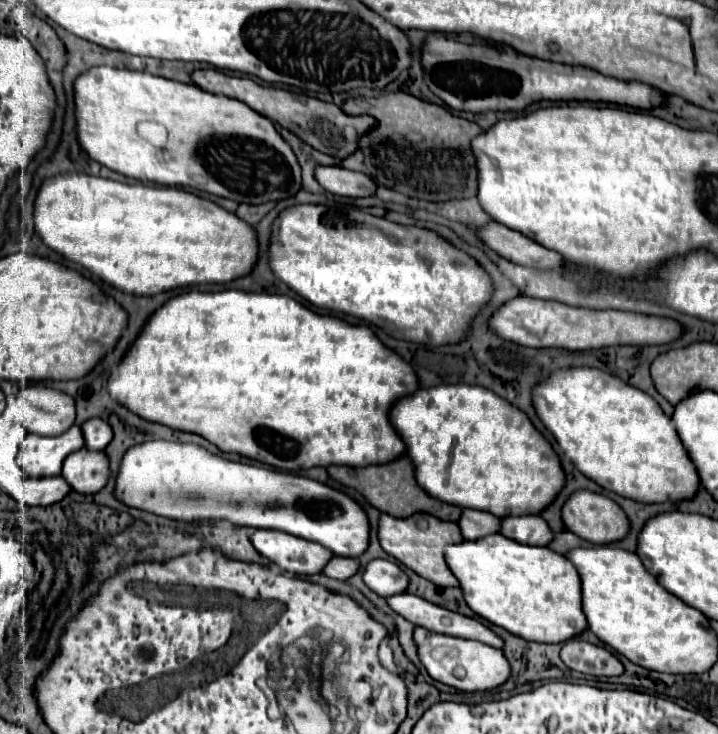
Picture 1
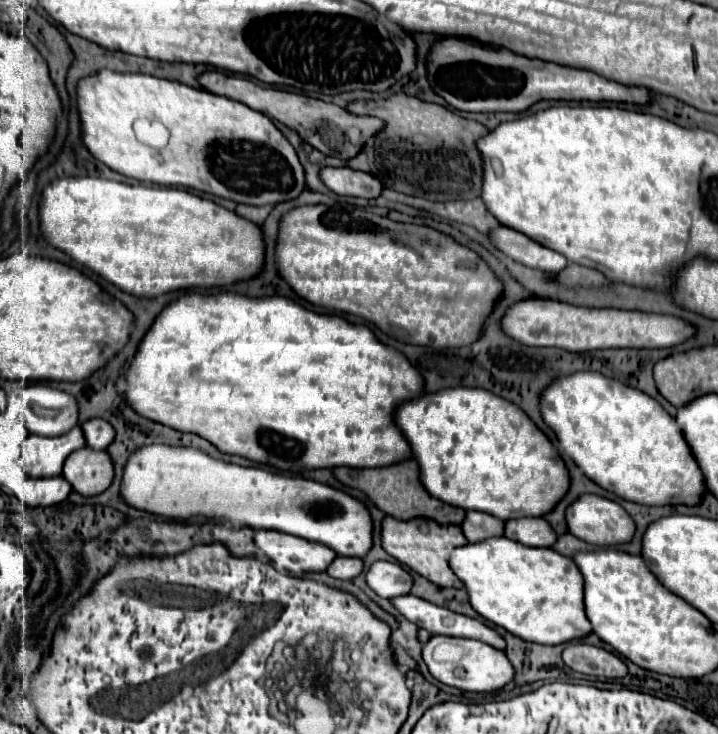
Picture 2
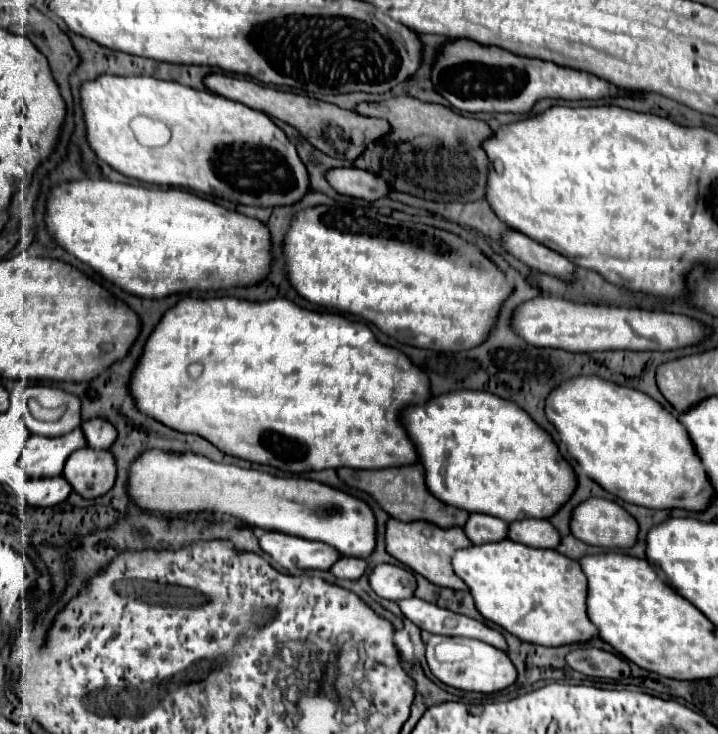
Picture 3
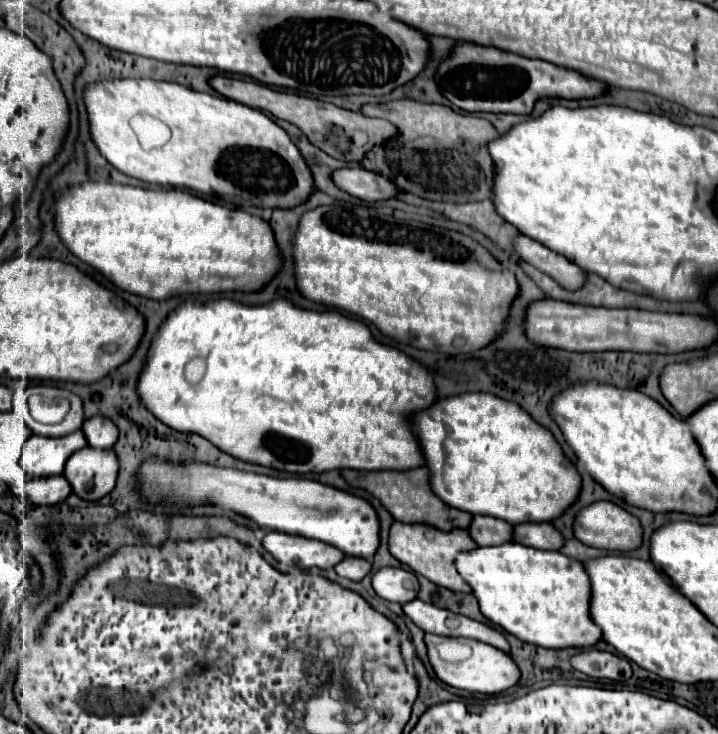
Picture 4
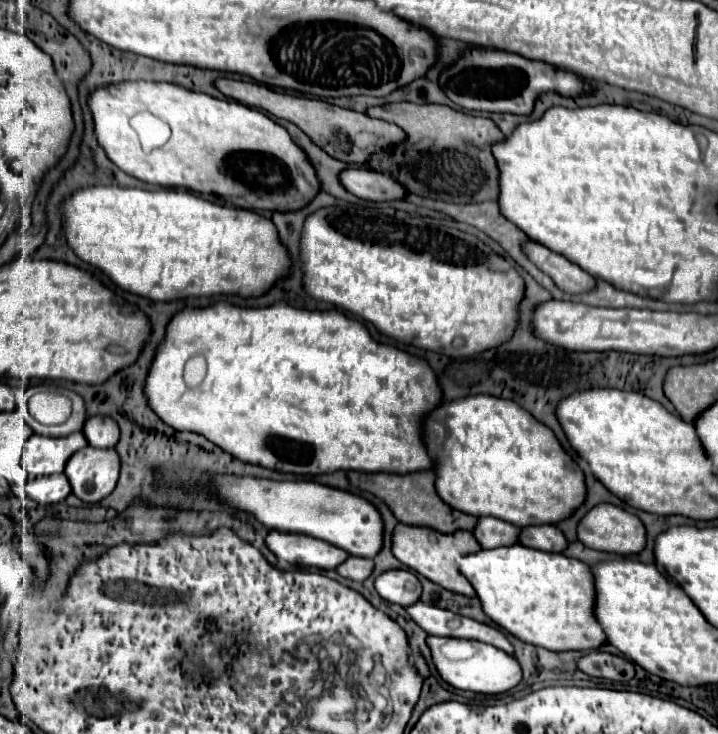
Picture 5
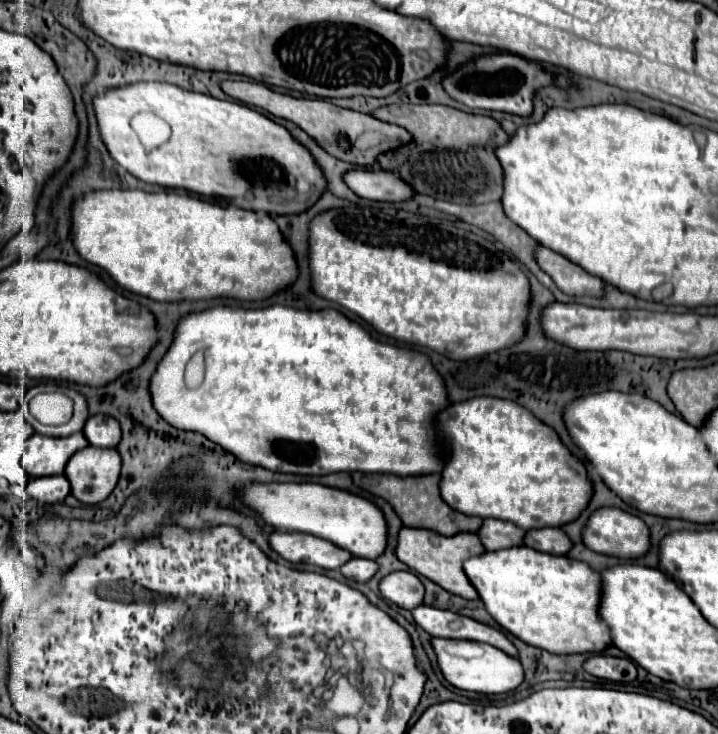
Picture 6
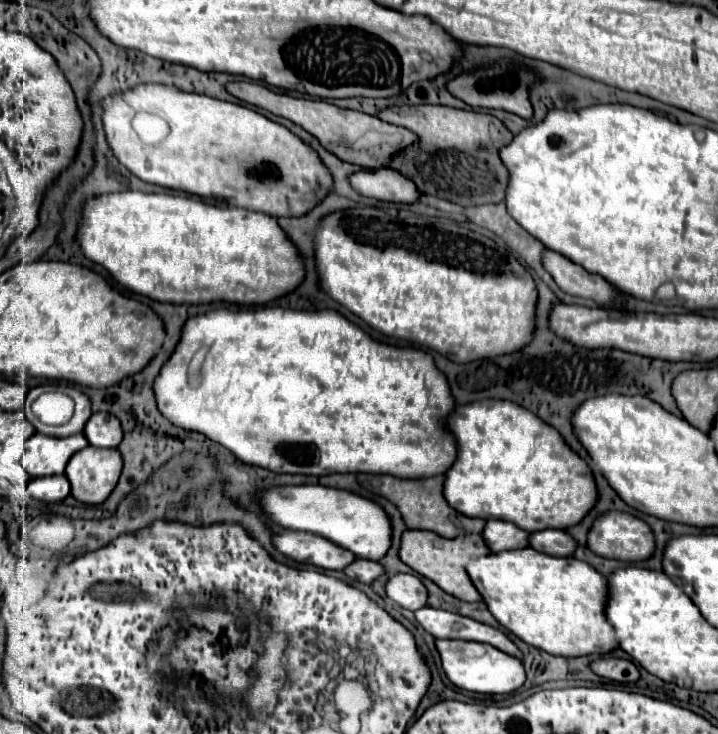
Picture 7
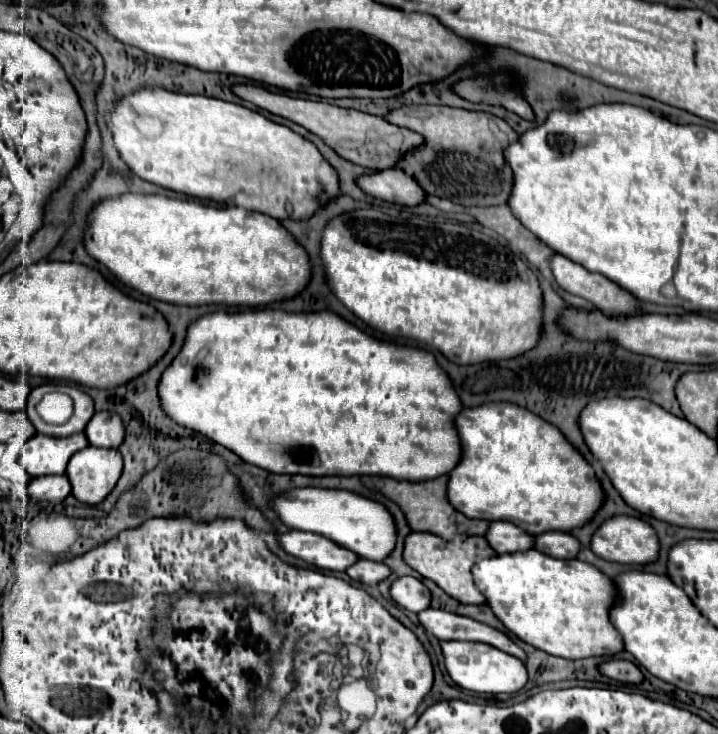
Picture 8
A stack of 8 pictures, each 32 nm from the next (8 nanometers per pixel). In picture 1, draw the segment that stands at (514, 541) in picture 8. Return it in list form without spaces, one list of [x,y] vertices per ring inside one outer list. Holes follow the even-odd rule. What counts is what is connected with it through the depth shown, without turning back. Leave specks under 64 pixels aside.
[[[464,510],[458,526],[466,540],[476,540],[480,536],[490,536],[500,532],[500,518],[482,510]]]

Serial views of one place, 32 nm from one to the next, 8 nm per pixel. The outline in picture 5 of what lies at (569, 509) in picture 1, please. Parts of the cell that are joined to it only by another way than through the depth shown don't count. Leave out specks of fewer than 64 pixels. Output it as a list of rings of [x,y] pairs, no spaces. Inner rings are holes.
[[[598,504],[594,510],[590,510],[578,526],[578,538],[584,546],[592,550],[620,554],[620,556],[640,554],[646,548],[646,528],[640,522],[640,518],[612,504]]]

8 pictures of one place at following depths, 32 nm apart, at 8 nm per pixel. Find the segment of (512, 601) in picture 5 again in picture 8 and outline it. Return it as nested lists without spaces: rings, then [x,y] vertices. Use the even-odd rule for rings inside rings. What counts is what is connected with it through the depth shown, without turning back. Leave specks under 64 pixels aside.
[[[538,550],[500,554],[490,560],[480,560],[472,568],[474,584],[486,596],[492,612],[502,624],[514,632],[526,644],[568,660],[592,658],[592,656],[616,656],[624,650],[620,636],[608,620],[608,608],[612,606],[612,580],[602,574],[596,566],[582,560],[558,560]]]

